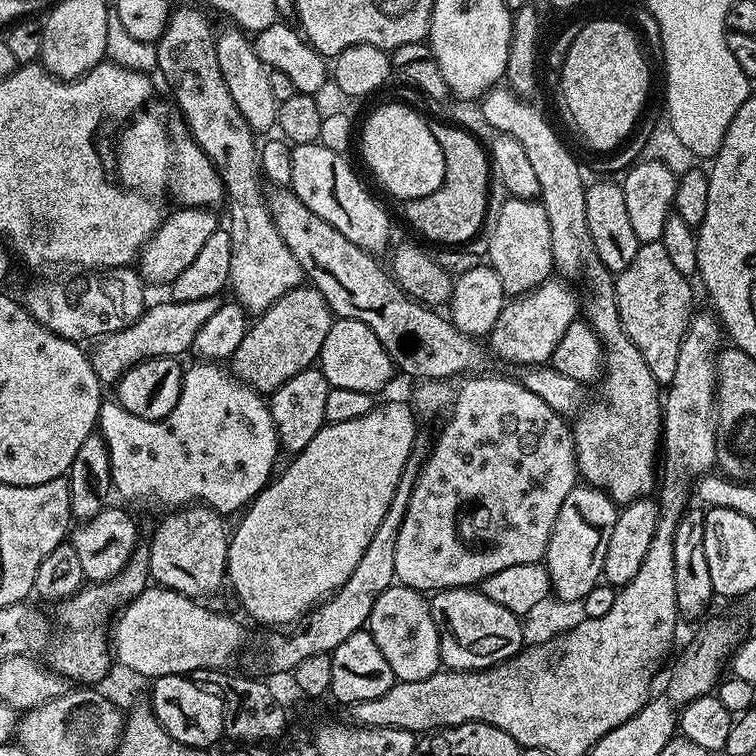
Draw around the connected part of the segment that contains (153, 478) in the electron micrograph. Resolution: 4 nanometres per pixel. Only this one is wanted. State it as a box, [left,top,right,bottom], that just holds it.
[98,362,281,514]

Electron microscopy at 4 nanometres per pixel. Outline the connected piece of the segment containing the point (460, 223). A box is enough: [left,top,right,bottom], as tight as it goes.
[403,121,490,246]

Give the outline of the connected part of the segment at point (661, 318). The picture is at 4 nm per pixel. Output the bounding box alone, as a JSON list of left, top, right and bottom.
[614,240,694,384]

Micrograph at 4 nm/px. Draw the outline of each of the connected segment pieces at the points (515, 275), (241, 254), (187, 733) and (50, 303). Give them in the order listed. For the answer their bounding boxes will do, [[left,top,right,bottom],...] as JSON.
[[487,199,553,298],[155,8,306,314],[151,676,225,749],[22,267,146,341]]

